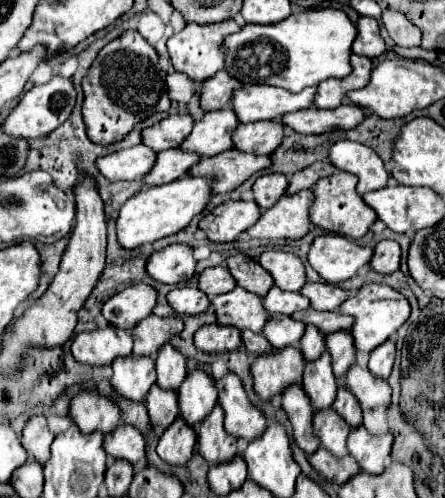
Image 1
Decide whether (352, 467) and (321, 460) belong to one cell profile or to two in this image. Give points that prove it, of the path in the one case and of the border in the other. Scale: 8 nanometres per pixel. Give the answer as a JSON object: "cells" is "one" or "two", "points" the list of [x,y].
{"cells":"one","points":[[330,471]]}

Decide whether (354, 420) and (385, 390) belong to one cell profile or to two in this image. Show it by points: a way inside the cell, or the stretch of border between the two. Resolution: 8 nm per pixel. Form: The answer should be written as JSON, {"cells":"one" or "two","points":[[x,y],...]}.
{"cells":"two","points":[[340,383],[344,383],[346,388],[349,388],[354,393],[362,410]]}

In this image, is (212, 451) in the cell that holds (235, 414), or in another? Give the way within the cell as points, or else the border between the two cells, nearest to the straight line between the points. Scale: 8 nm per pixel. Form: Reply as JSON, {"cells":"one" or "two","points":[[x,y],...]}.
{"cells":"two","points":[[219,403],[225,412],[224,428],[226,428],[226,432],[239,439]]}

